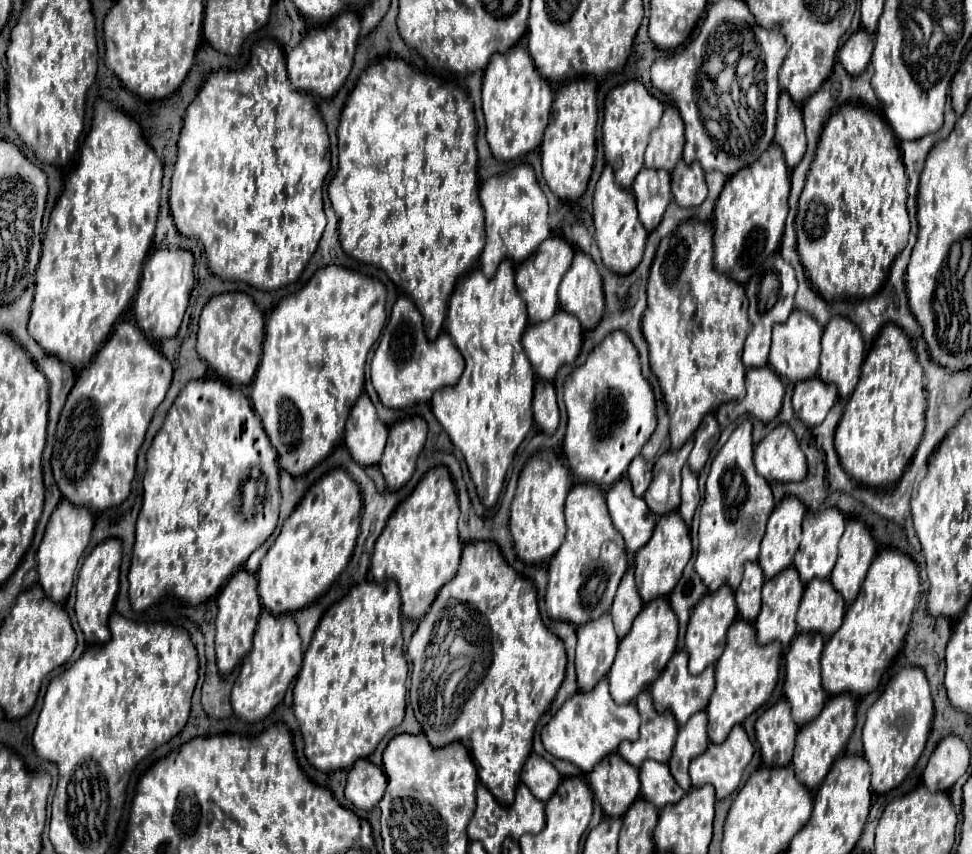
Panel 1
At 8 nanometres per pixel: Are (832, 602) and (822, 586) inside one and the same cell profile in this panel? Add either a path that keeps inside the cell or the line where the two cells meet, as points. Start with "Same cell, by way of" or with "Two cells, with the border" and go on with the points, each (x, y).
Same cell, by way of (828, 594)

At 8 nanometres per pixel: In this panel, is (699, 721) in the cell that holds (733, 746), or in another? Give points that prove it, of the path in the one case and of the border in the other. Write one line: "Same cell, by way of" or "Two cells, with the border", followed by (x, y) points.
Two cells, with the border (691, 788), (688, 773), (690, 761), (694, 759), (694, 757), (697, 757), (698, 755), (704, 753), (705, 748), (708, 746), (709, 742)

